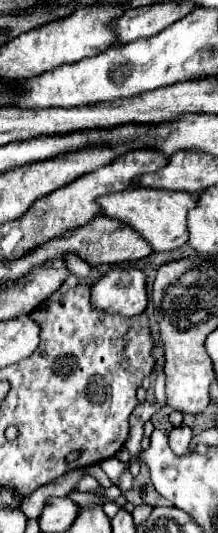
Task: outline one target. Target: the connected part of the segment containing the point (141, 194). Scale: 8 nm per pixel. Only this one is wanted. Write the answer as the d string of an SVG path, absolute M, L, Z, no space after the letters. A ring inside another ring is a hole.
M131 188L101 196L97 204L101 206L105 216L129 224L153 246L155 252L163 252L187 244L187 212L199 204L199 198L197 194L189 192L159 192L155 188Z

